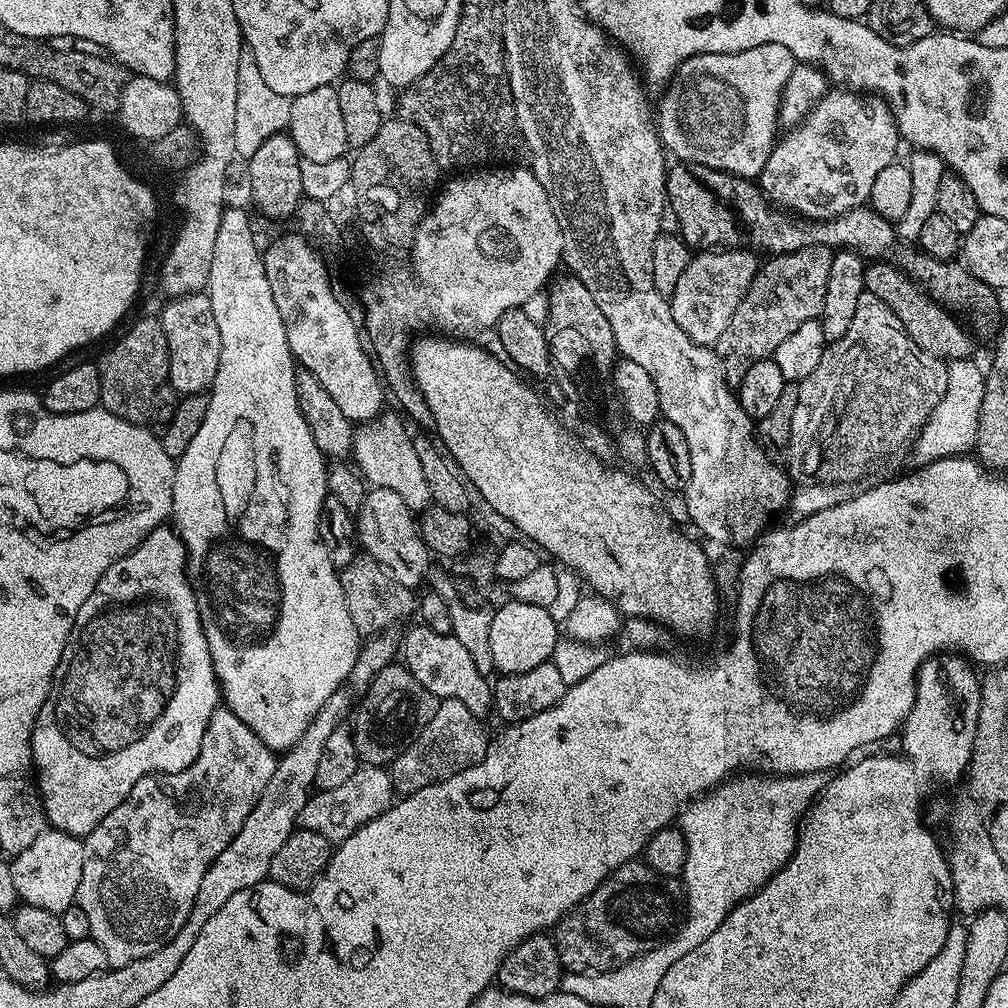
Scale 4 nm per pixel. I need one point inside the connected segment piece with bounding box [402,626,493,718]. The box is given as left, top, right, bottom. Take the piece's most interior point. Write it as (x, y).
(439, 661)

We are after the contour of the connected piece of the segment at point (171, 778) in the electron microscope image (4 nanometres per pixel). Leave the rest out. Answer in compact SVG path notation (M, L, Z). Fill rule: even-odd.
M226 706L216 709L210 718L198 758L189 768L180 772L158 772L143 776L130 790L130 794L94 830L84 842L82 858L82 882L78 882L76 903L90 921L90 937L106 950L106 958L112 968L121 968L146 954L154 954L182 926L192 909L202 874L208 865L226 850L226 846L238 834L246 814L254 810L266 782L276 769L278 756L272 749L232 713Z

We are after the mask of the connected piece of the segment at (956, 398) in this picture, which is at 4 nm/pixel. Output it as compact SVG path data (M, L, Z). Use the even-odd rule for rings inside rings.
M953 360L948 364L948 377L944 397L936 403L928 421L920 429L911 445L913 465L923 466L941 460L944 456L968 454L976 447L978 438L978 414L982 406L985 373L972 368L973 361Z

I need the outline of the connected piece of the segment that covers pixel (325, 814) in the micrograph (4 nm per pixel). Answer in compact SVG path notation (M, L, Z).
M362 766L343 786L334 786L334 790L319 789L309 796L306 806L302 806L299 827L314 830L322 838L339 842L350 838L366 822L378 818L394 803L394 789L389 769L384 766Z

